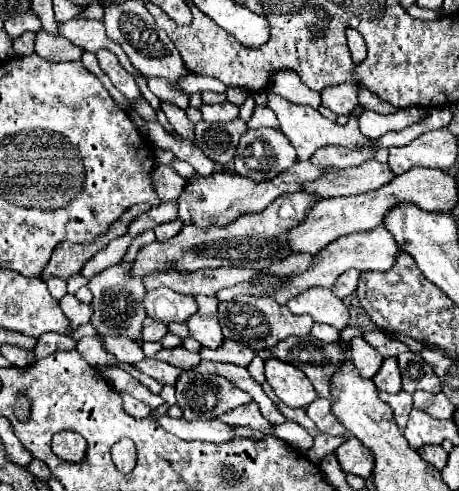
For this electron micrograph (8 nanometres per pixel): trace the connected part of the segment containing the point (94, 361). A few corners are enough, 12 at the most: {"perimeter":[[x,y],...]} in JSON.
{"perimeter":[[100,336],[80,338],[78,352],[94,368],[132,366],[106,352]]}

